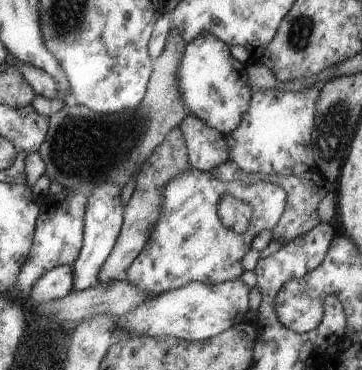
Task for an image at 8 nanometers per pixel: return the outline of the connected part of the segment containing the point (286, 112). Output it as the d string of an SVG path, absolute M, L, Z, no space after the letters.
M319 85L305 92L280 89L254 92L242 122L232 133L225 134L231 148L231 160L253 175L297 176L315 169L312 130L319 93Z

